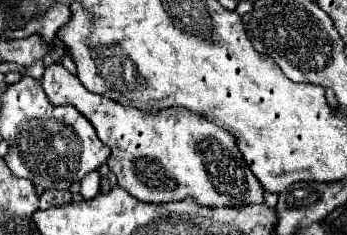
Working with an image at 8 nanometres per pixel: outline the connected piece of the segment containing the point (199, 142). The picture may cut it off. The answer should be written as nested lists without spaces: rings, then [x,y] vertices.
[[[57,63],[45,69],[43,89],[51,103],[73,105],[93,123],[97,137],[113,151],[107,167],[135,199],[145,203],[171,203],[191,195],[207,207],[263,203],[263,187],[245,165],[235,137],[203,115],[185,111],[185,107],[169,107],[157,113],[125,107],[87,91],[75,75]]]

